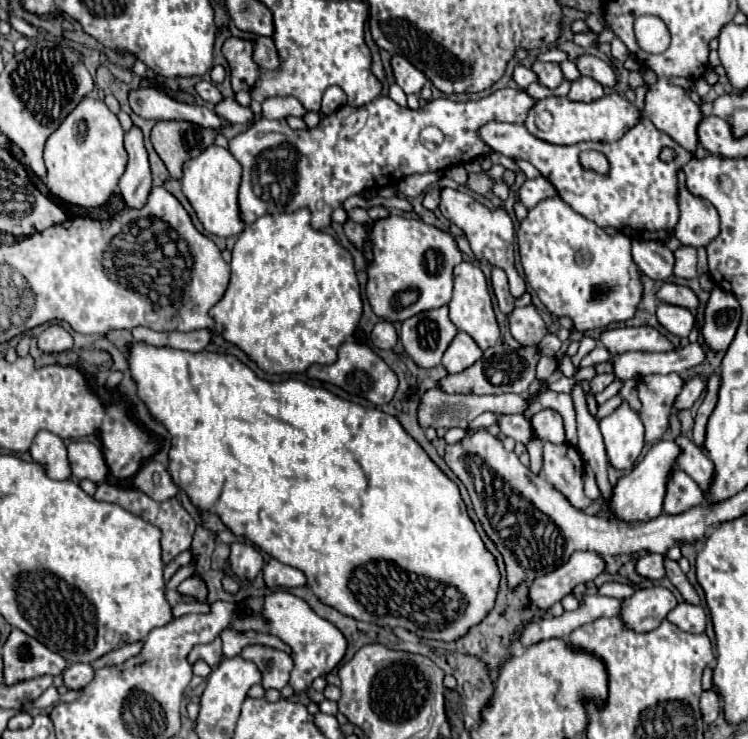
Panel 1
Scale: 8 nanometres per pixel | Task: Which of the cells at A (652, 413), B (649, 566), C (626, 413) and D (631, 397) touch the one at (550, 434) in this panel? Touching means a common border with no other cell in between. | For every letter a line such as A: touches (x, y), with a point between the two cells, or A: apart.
A: apart
B: apart
C: apart
D: apart

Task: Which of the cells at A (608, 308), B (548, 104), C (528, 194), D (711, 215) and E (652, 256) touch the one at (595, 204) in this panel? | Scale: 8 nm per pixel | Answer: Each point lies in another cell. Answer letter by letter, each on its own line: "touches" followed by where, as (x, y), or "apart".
A: touches (579, 212)
B: touches (547, 140)
C: touches (550, 183)
D: touches (677, 200)
E: touches (647, 240)

